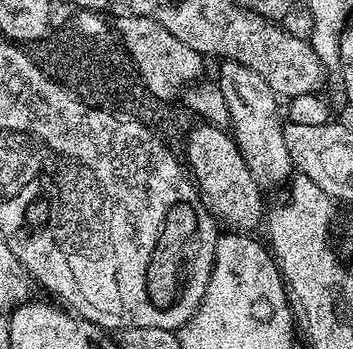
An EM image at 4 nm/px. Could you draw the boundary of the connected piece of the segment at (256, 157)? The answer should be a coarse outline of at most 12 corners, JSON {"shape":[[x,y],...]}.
{"shape":[[224,59],[218,82],[230,131],[254,181],[287,184],[277,92]]}

